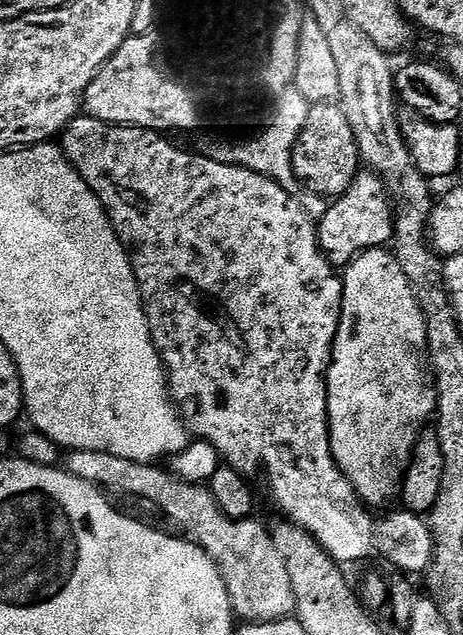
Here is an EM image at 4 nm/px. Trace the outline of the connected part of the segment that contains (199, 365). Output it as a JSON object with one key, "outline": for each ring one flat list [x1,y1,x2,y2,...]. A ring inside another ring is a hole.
{"outline":[[79,114,77,119,73,119,69,125,62,130,60,136,60,146,66,155,66,160,73,165,76,173,80,173,80,177,84,177,84,181,88,185,88,189,92,189,92,193,96,193,96,197,102,202,102,207,106,210,106,215,110,218,110,223,114,226,114,232,118,234,118,239,126,246,126,255,130,258,130,264,134,270,134,276,138,282,138,288,142,294,142,304,144,305,144,313,146,320,150,322,150,332,152,333,152,341,156,345,156,349,162,355,162,364,166,367,166,381,170,384,170,398,174,401,174,406,178,408,178,413,182,420,186,423,186,428,190,430,191,436,197,437,203,443,210,443,219,453,219,456,225,461,227,466,230,466,247,477,253,477,257,471,263,471,266,474,266,487,270,490,270,499,283,511,285,518,296,526,302,527,307,533,314,536,319,544,332,556,340,565,346,563,358,563,361,559,366,559,369,555,383,555,386,559,391,559,396,566,400,567,401,572,419,571,425,573,430,569,430,562,434,556,434,538,430,532,430,524,419,512,409,509,401,509,402,511,394,511,391,515,386,515,383,519,377,519,375,512,367,508,366,504,358,498,354,492,354,487,348,481,348,477,338,467,338,462,334,460,332,453,332,445,330,444,330,418,328,417,328,389,326,388,326,374,330,368,330,354,334,351,334,338,338,332,338,322,342,316,342,281,343,276,336,270,334,264,326,260,326,255,322,252,322,247,318,244,318,229,316,226,315,216,306,212,304,205,300,205,300,201,293,194,285,191,277,183,276,180,269,179,265,175,252,172,247,168,235,167,232,164,221,164,220,161,214,161,209,154,205,155,189,155,186,151,181,151,174,143,169,143,166,140,165,134,150,131,148,128,140,128,134,126,126,126,124,124,110,124,104,121,94,120,91,116],[228,391,228,407,222,409,222,401,220,401,220,393]]}

